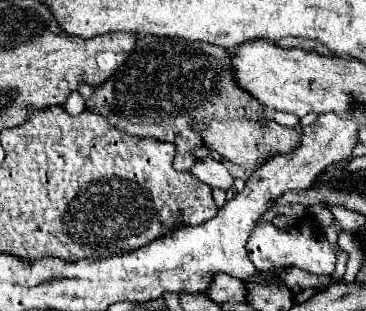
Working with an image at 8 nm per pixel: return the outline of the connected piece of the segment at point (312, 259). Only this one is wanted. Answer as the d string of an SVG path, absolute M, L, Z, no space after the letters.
M309 217L301 219L293 229L277 229L271 223L259 225L253 229L251 239L247 241L247 253L251 255L251 261L257 271L273 271L273 269L285 269L285 267L299 267L313 275L331 275L337 265L337 245L331 245L323 235L319 223Z

